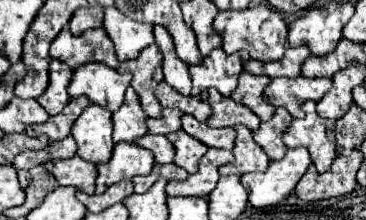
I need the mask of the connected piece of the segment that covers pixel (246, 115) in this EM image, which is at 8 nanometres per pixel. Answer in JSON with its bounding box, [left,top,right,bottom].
[207,89,259,131]

